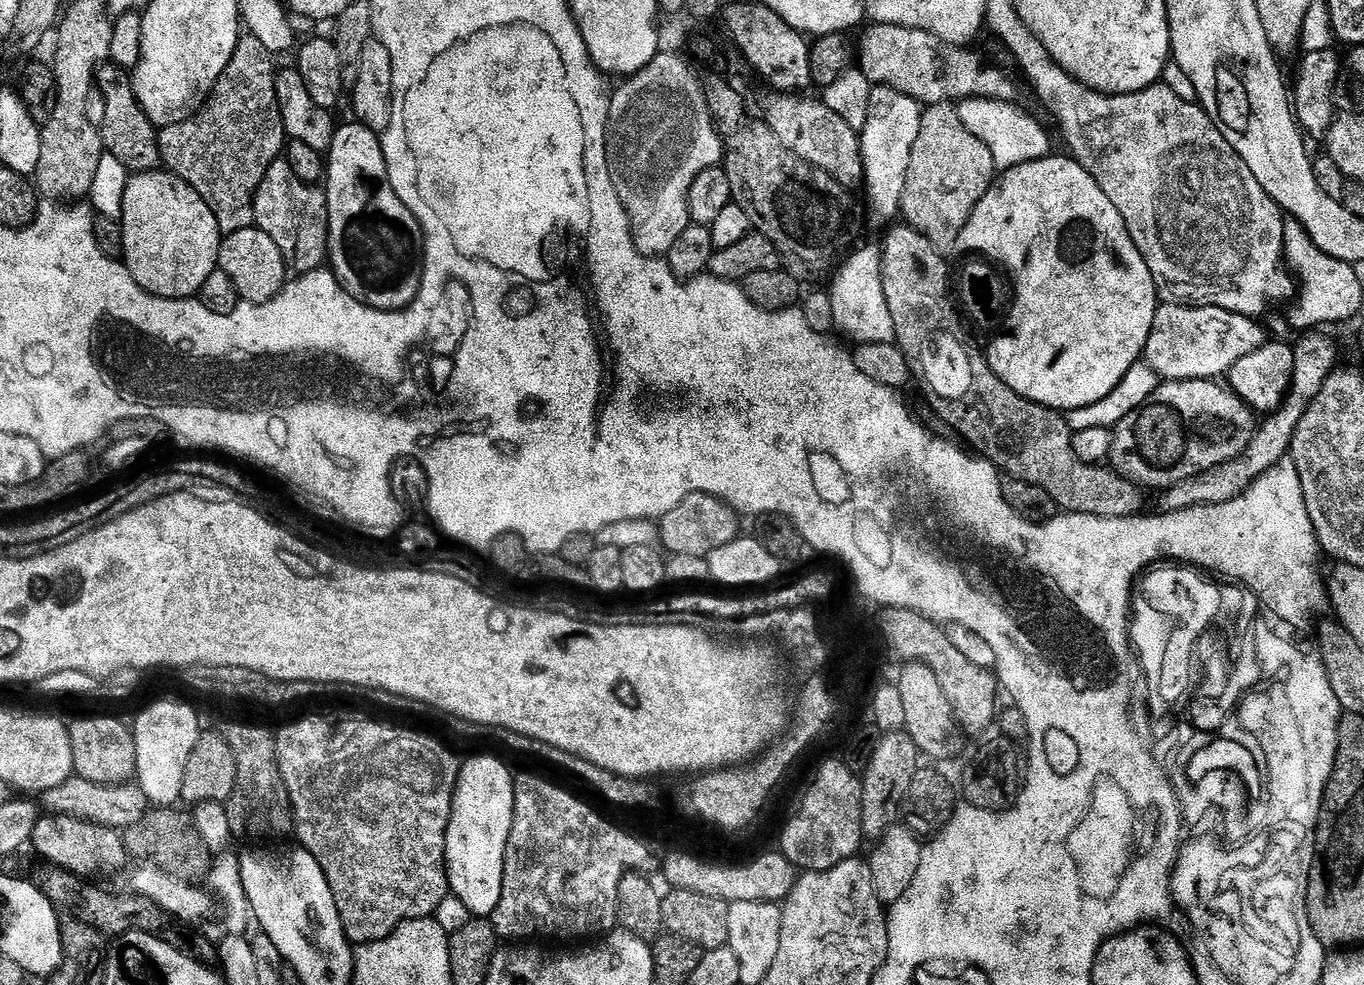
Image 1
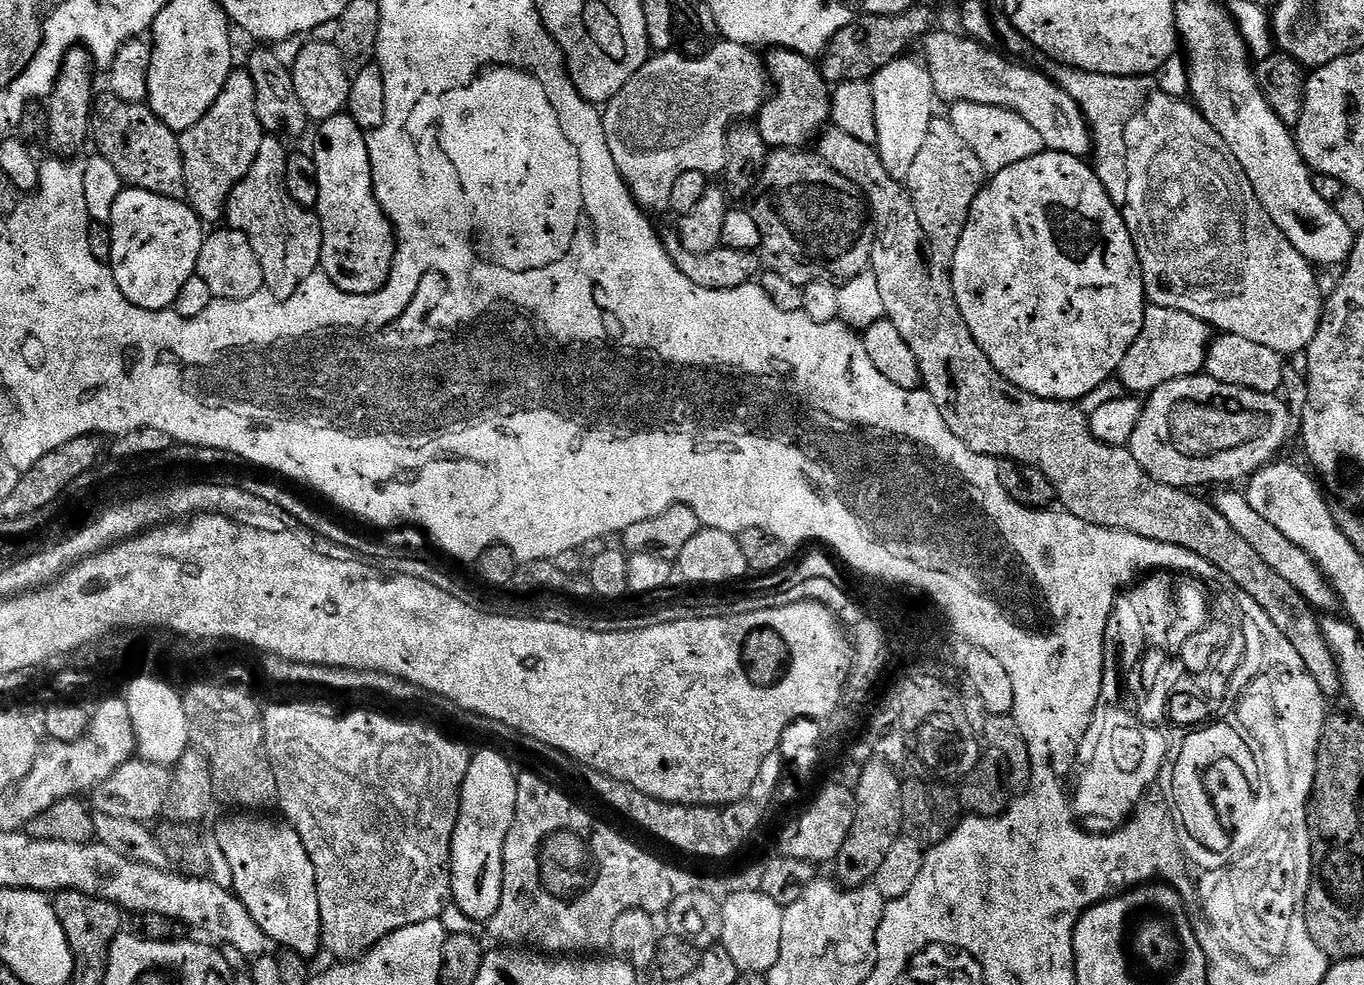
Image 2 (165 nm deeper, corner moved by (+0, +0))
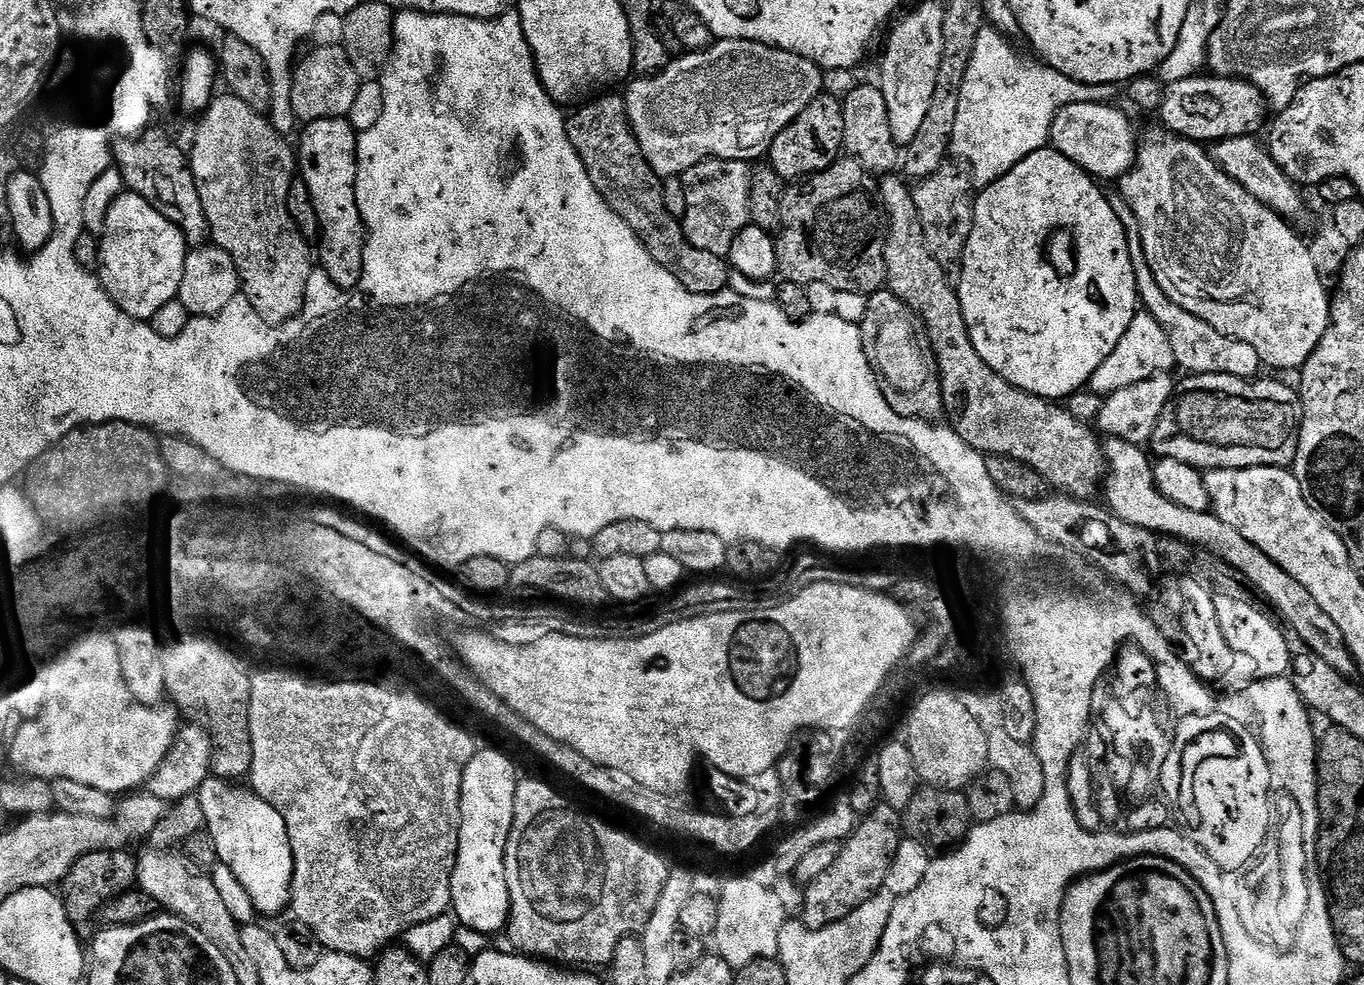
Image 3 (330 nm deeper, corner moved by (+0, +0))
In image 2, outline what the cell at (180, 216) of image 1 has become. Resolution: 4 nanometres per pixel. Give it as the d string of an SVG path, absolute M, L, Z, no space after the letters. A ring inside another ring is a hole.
M125 187L114 202L110 221L110 267L120 293L139 308L155 312L171 309L178 298L178 290L196 275L198 254L206 235L203 227L196 211L183 199Z

